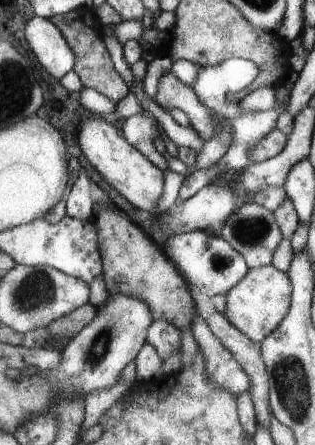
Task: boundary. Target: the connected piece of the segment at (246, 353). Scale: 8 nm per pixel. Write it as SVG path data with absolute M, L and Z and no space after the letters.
M215 312L204 321L219 343L235 358L250 381L248 387L254 412L255 425L268 428L268 375L260 354L260 344L253 343L239 333L223 315Z

